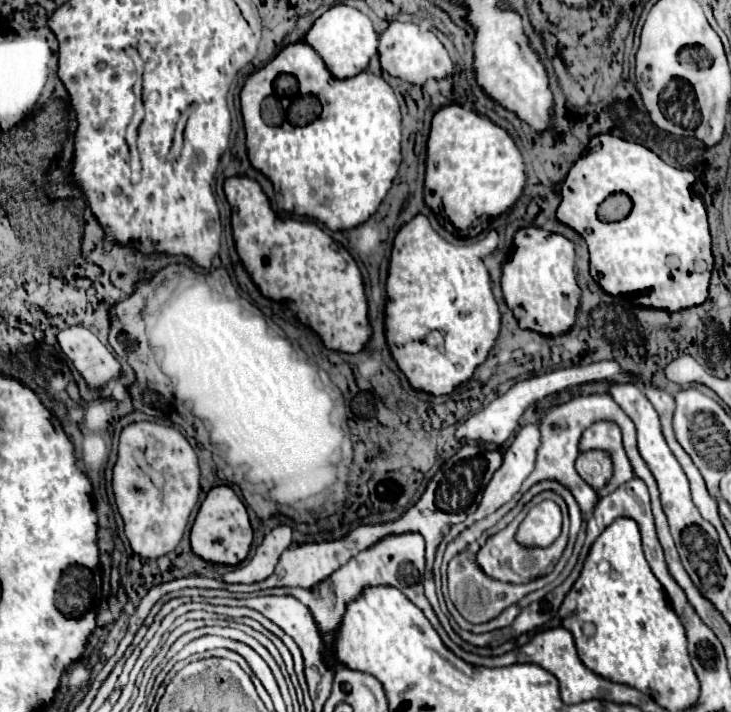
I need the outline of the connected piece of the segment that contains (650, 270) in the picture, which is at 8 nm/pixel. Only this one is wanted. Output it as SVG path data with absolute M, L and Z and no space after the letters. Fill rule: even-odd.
M597 135L589 141L583 155L569 169L561 187L561 205L557 219L575 229L589 247L591 277L611 295L635 295L643 307L679 311L701 305L707 299L709 277L713 271L711 235L703 201L693 191L693 173L675 169L643 145L629 143L615 135ZM611 193L627 193L633 199L633 211L617 223L601 223L597 219L599 203Z

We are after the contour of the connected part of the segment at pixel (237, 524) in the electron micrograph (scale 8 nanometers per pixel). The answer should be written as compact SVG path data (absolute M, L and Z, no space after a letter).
M227 485L213 487L207 493L205 501L201 503L193 529L191 529L193 551L211 563L239 565L249 555L251 541L253 541L253 529L251 529L245 505L239 501L239 497L235 495L235 491L231 487L227 487Z

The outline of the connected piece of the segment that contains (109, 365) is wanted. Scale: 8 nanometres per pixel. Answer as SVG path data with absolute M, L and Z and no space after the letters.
M81 325L67 327L57 333L57 341L91 389L103 389L119 377L121 367L117 359L89 329Z

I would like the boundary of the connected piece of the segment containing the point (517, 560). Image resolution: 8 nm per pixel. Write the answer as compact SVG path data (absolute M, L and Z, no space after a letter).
M551 491L537 495L531 503L525 505L525 509L523 509L523 511L521 511L521 513L519 513L519 515L517 515L517 517L515 517L515 519L513 519L503 531L491 535L491 537L485 541L485 545L477 551L477 555L475 555L475 563L483 569L485 575L489 575L491 579L497 579L497 581L505 581L505 583L527 583L527 581L539 579L539 577L543 577L543 575L547 575L547 573L553 571L553 567L557 565L557 561L559 561L559 557L563 555L563 549L565 549L565 545L567 545L567 533L569 533L567 513L565 513L563 533L561 533L561 537L559 537L549 549L517 549L517 541L513 541L513 533L517 531L517 523L523 521L527 509L533 507L533 505L537 505L537 503L543 501L543 499L555 499L555 501L557 501L557 495L551 493Z

